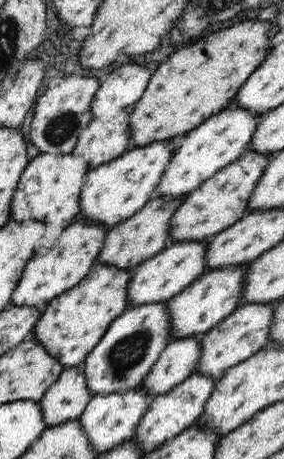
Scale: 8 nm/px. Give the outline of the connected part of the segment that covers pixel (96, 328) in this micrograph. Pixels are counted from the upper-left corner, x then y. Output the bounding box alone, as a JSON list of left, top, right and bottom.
[33,262,133,368]

